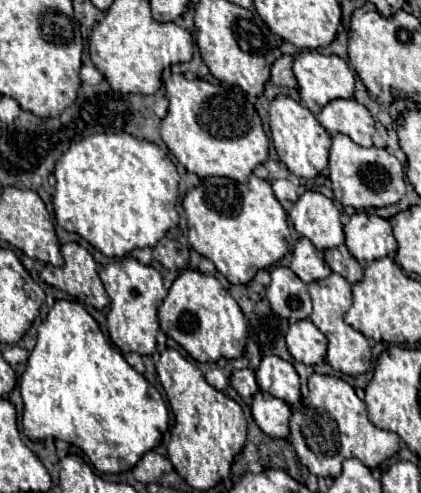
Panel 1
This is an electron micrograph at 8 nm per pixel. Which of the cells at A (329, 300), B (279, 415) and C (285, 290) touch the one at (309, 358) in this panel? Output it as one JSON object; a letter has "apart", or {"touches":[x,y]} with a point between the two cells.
{"A":{"touches":[323,335]},"B":"apart","C":{"touches":[299,319]}}

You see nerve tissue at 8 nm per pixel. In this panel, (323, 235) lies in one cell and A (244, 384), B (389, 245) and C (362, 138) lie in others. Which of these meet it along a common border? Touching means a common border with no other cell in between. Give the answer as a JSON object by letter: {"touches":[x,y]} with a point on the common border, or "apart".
{"A":"apart","B":{"touches":[344,234]},"C":"apart"}

